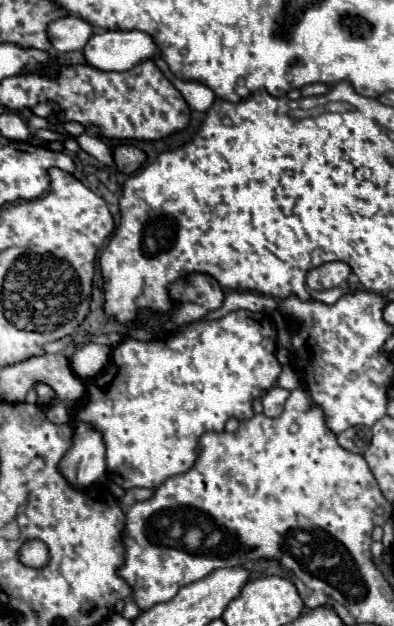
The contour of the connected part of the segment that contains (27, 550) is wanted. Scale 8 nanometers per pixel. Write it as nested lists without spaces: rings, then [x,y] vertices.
[[[32,539],[32,541],[26,541],[22,547],[20,547],[20,563],[28,565],[28,567],[34,567],[34,569],[42,569],[44,565],[48,565],[50,557],[48,557],[48,547],[40,541],[40,539]]]

